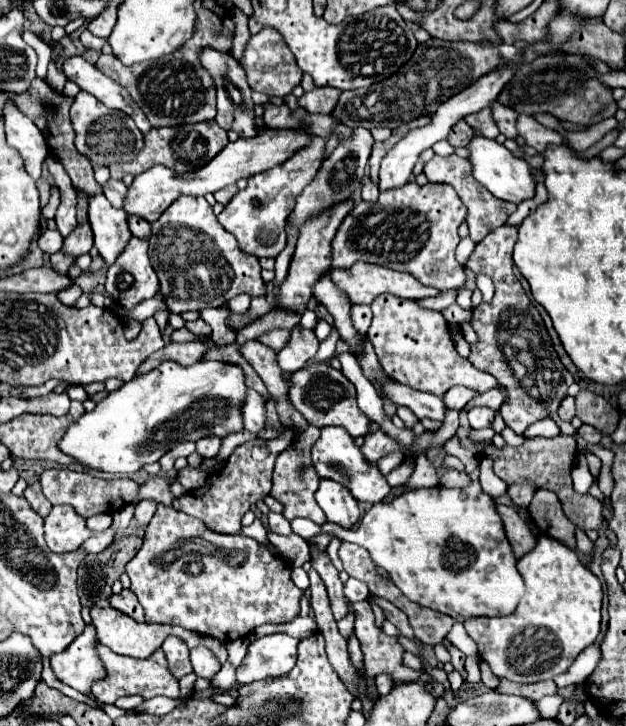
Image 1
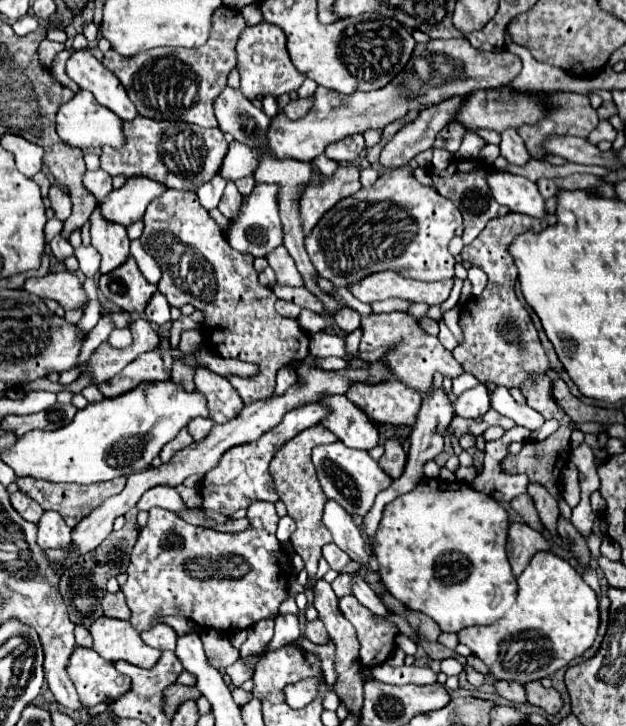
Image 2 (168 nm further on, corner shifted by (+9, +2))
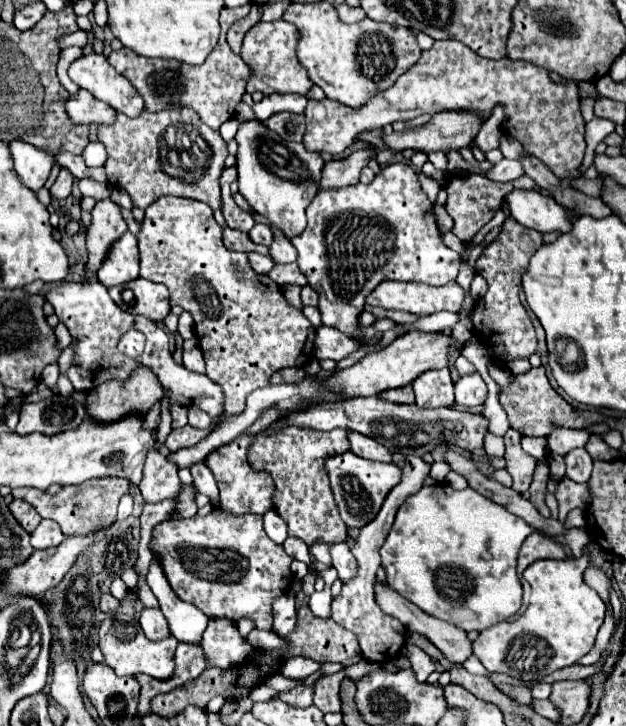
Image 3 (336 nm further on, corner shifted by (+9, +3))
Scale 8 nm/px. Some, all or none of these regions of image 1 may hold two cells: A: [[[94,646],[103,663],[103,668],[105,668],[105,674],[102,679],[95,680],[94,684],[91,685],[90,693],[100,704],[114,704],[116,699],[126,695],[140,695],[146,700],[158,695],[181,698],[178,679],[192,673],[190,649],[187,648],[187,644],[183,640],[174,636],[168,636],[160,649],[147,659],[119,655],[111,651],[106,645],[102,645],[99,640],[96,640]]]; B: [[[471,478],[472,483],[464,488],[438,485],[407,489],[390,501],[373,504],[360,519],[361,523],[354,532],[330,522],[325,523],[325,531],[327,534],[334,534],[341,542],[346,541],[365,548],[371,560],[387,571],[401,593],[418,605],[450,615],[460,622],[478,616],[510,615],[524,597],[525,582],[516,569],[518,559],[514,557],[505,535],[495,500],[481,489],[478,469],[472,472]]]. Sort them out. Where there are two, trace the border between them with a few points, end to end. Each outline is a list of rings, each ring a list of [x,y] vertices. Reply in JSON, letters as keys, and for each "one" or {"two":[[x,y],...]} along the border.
{"A":{"two":[[160,647],[163,651],[168,671],[177,679]]},"B":"one"}

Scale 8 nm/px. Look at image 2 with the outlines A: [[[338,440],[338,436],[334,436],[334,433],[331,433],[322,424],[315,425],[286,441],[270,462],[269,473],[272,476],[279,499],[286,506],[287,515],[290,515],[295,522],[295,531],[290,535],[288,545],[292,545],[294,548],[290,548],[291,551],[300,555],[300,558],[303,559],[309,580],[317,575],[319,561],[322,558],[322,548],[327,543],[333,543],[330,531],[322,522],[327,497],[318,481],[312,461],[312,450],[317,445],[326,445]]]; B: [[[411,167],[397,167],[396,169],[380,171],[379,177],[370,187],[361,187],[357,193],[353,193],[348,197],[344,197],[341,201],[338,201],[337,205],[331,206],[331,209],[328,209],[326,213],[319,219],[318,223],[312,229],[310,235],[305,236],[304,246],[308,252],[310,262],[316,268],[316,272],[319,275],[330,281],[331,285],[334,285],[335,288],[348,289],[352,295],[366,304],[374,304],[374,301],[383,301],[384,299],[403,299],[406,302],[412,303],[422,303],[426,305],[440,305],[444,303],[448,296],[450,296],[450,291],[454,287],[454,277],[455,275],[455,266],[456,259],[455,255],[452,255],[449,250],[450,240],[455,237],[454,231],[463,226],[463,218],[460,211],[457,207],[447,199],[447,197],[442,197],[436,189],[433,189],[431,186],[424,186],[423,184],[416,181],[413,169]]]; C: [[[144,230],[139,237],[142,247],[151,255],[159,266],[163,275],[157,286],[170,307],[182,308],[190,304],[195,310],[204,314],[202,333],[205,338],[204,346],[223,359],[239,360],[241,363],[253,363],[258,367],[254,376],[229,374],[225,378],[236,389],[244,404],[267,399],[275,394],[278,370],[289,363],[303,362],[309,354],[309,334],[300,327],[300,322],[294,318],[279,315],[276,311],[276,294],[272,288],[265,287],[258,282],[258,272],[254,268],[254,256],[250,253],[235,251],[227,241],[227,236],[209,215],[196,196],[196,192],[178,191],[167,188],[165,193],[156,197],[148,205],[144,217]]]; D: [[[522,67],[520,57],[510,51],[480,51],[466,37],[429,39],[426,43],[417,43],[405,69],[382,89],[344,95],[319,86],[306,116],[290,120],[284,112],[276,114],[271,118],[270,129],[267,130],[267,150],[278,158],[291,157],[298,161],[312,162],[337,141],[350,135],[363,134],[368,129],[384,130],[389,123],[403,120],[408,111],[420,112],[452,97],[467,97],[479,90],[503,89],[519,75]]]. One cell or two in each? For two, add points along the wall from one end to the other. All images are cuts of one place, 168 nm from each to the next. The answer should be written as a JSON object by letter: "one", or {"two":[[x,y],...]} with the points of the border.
{"A":"one","B":{"two":[[451,278],[416,280],[394,270],[381,270],[347,288]]},"C":"one","D":"one"}

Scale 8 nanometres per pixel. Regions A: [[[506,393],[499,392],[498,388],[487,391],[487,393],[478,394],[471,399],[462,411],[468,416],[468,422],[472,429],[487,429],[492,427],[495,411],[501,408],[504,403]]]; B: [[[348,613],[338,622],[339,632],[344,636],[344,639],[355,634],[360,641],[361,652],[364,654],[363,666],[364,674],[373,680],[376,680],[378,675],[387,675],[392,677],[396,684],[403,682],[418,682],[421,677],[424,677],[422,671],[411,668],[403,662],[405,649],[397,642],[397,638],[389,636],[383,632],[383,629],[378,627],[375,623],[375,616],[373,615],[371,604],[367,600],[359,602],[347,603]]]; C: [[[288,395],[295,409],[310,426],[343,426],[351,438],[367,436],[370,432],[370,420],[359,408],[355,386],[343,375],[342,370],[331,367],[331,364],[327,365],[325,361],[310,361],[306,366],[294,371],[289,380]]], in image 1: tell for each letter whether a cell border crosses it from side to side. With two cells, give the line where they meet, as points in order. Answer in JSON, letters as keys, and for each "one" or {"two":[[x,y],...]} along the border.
{"A":{"two":[[494,411],[490,407],[475,406],[467,413]]},"B":{"two":[[354,603],[352,605],[354,633]]},"C":"one"}

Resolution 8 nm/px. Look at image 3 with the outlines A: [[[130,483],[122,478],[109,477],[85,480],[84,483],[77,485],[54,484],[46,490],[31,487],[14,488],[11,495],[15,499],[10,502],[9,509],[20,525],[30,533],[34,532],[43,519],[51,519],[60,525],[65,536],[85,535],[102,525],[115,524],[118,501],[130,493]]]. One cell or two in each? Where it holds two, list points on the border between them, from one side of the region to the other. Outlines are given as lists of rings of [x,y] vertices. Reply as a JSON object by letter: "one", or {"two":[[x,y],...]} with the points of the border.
{"A":{"two":[[15,499],[25,500],[43,518]]}}

